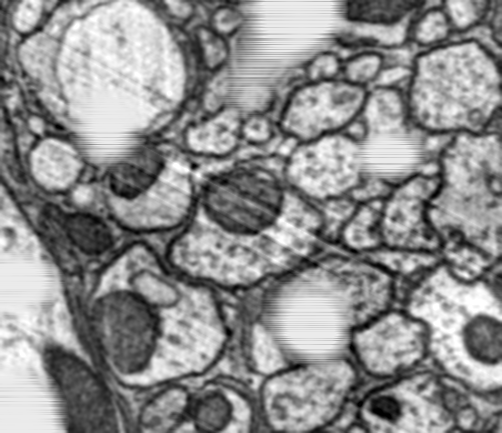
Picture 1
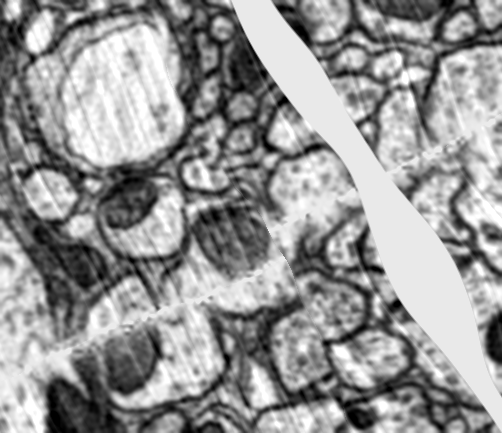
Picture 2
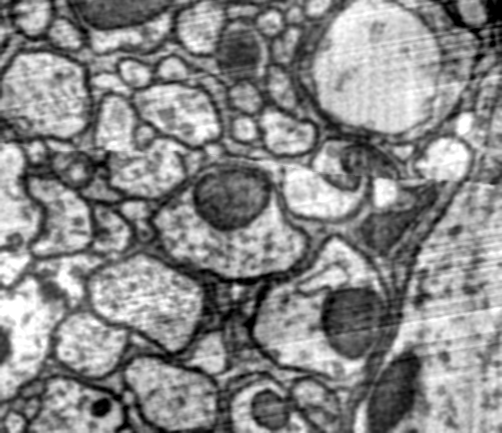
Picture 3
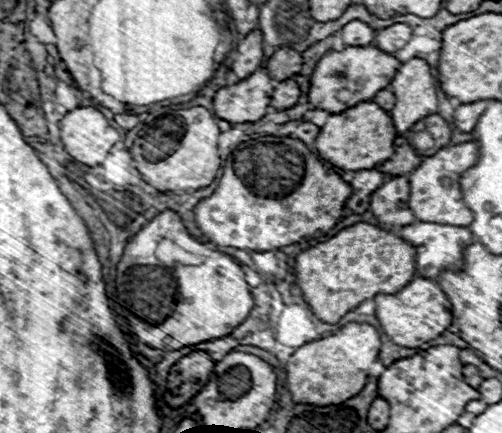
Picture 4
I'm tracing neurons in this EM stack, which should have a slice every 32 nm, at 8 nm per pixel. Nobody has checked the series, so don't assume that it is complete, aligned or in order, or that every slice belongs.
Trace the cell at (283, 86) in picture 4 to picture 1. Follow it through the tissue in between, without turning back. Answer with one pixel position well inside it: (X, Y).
(257, 129)

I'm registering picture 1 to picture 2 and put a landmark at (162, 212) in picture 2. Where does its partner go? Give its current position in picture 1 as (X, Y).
(167, 179)

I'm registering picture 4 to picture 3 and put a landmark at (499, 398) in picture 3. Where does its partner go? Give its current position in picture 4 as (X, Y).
(6, 374)

